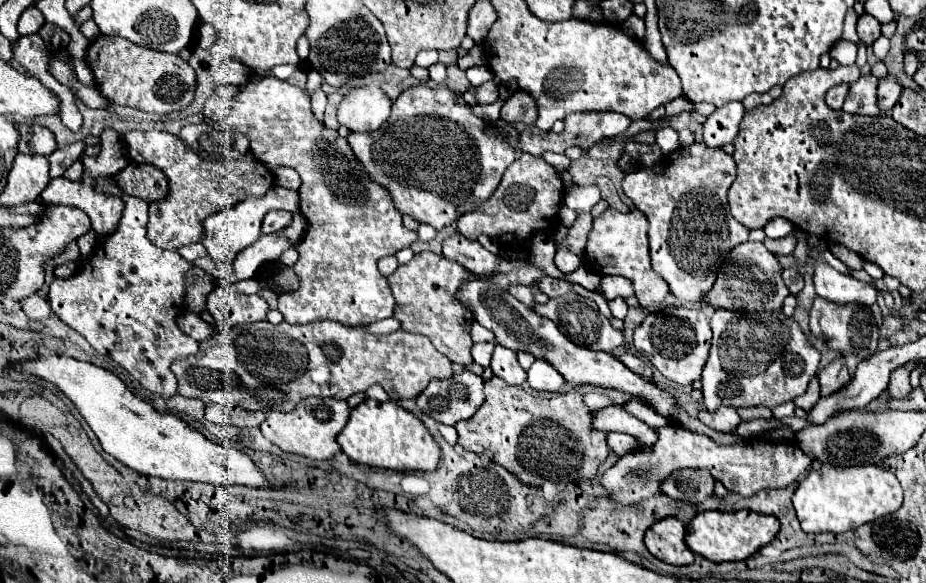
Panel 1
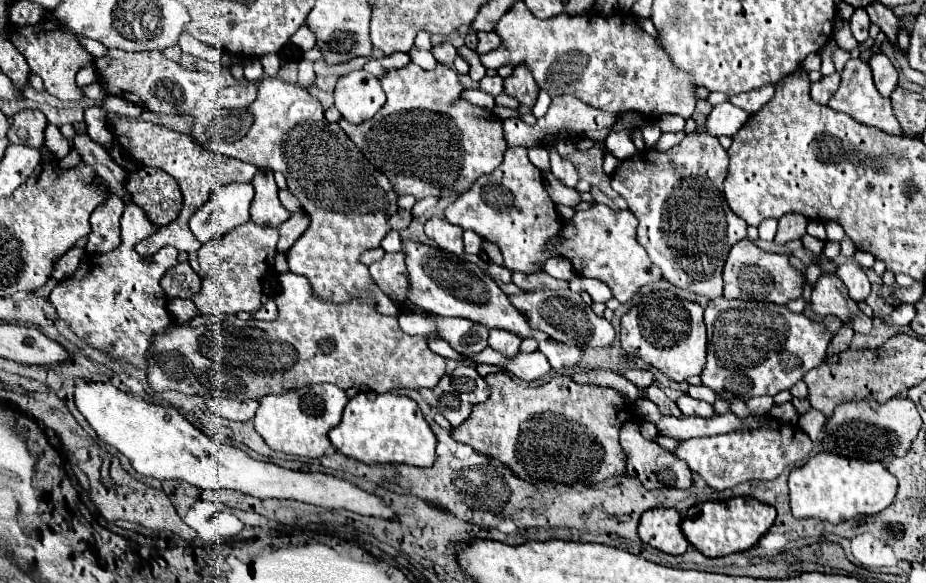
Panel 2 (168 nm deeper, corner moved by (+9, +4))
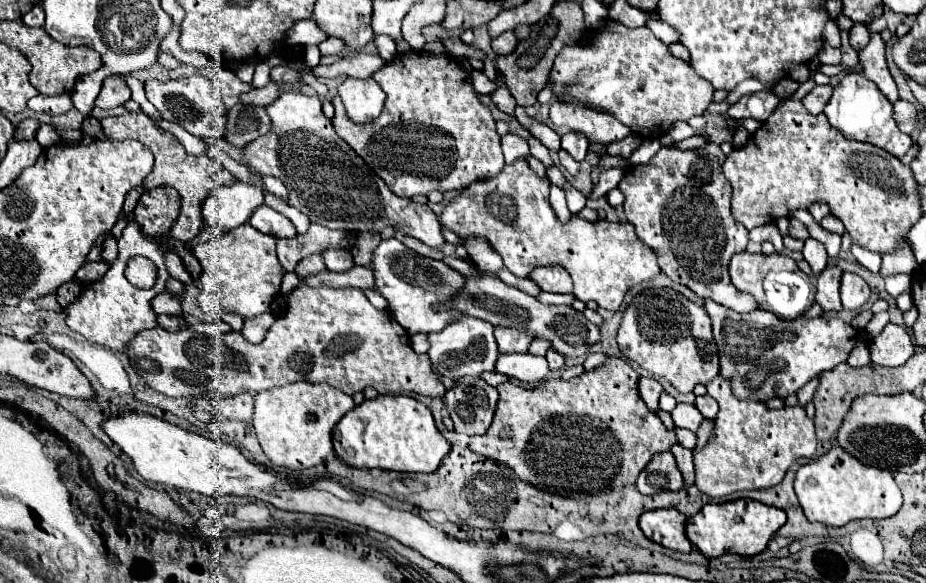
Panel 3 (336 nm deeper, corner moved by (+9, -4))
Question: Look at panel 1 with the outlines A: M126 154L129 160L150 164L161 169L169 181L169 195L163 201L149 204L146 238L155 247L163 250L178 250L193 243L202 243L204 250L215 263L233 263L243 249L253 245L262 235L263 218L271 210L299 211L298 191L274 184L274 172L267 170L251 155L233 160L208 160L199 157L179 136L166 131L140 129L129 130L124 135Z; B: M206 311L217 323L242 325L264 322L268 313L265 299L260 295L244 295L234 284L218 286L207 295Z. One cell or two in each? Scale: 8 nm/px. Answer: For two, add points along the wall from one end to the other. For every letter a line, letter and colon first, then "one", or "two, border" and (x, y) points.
A: two, border (274, 185), (262, 195), (248, 196), (209, 214), (202, 221), (200, 242)
B: one

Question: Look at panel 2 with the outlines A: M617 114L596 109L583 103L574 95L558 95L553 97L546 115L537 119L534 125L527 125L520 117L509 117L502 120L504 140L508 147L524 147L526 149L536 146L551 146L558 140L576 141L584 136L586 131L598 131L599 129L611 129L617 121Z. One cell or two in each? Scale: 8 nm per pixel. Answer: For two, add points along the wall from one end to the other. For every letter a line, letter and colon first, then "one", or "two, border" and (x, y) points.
A: one

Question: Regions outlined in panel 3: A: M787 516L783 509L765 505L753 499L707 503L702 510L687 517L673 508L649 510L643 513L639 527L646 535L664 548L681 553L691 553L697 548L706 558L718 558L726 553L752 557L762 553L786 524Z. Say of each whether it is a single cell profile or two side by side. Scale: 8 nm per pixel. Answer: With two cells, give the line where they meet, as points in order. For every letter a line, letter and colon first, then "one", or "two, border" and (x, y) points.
A: two, border (688, 517), (685, 522), (685, 532), (687, 538), (694, 546)

